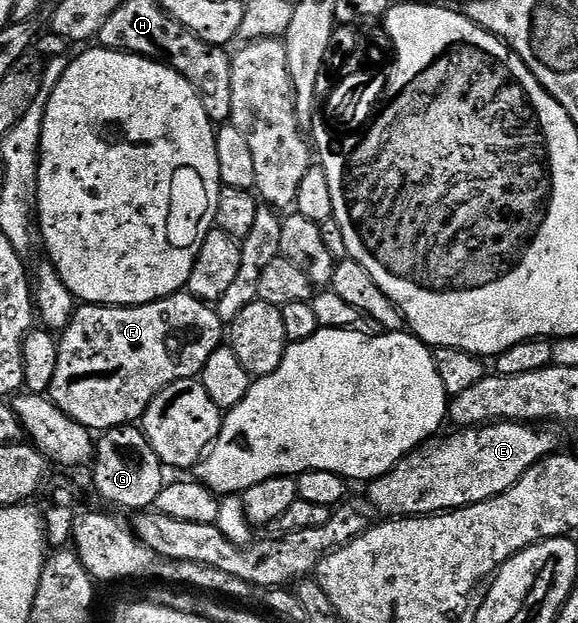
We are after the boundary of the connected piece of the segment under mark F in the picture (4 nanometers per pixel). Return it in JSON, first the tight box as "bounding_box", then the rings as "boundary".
{"bounding_box":[47,292,223,432],"boundary":[[[178,292],[160,298],[158,302],[148,302],[142,306],[91,306],[81,304],[73,311],[73,318],[70,319],[69,325],[60,331],[59,341],[57,343],[57,359],[55,360],[55,372],[51,376],[51,384],[47,391],[49,401],[54,402],[63,413],[71,420],[83,424],[90,432],[104,432],[114,429],[117,426],[127,426],[130,424],[140,423],[141,417],[145,415],[145,409],[149,407],[149,402],[167,384],[175,380],[184,378],[197,378],[201,369],[207,364],[207,356],[215,352],[218,346],[223,342],[223,323],[221,317],[217,315],[216,309],[208,302],[201,302],[197,297],[188,292]]]}

